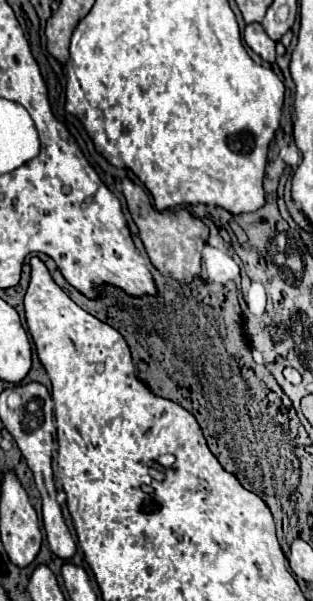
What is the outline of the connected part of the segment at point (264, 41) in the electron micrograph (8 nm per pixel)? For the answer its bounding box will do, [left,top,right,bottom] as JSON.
[244,24,274,62]

